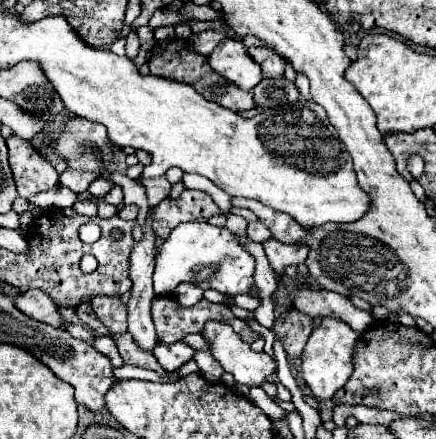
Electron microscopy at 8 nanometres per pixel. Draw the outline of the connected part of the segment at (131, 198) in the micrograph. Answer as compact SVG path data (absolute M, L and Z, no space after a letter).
M104 169L104 179L110 179L112 183L120 185L122 187L122 193L124 193L124 203L136 203L140 207L140 217L137 217L137 223L143 228L146 224L147 213L149 210L146 205L146 193L144 193L144 187L140 183L136 183L134 179L128 179L124 173L118 173L118 171L108 171Z

